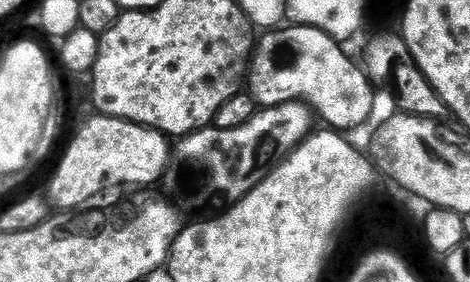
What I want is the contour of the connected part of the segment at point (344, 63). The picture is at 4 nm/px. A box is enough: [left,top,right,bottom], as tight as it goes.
[246,26,376,130]

